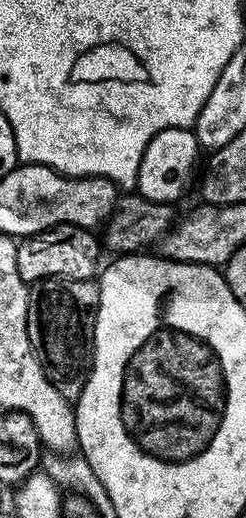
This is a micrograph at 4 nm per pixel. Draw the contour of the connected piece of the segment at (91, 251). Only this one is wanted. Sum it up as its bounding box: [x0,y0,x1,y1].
[17,225,101,283]

